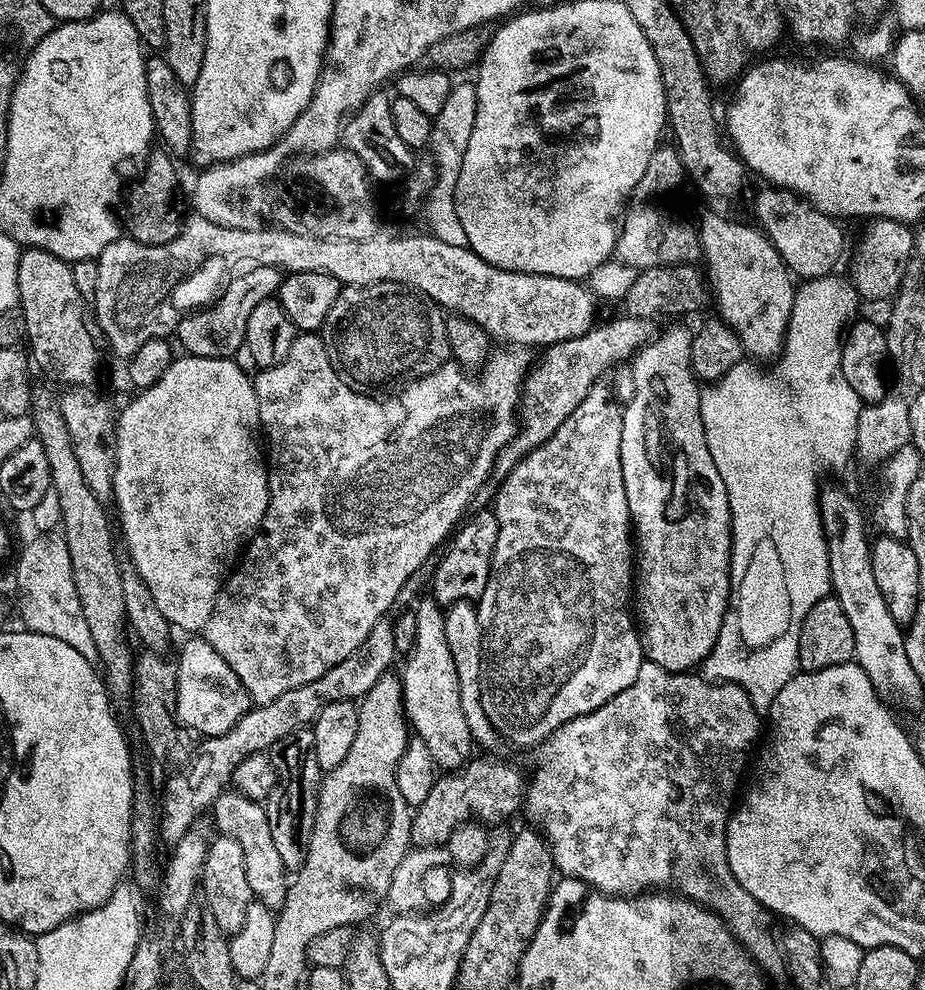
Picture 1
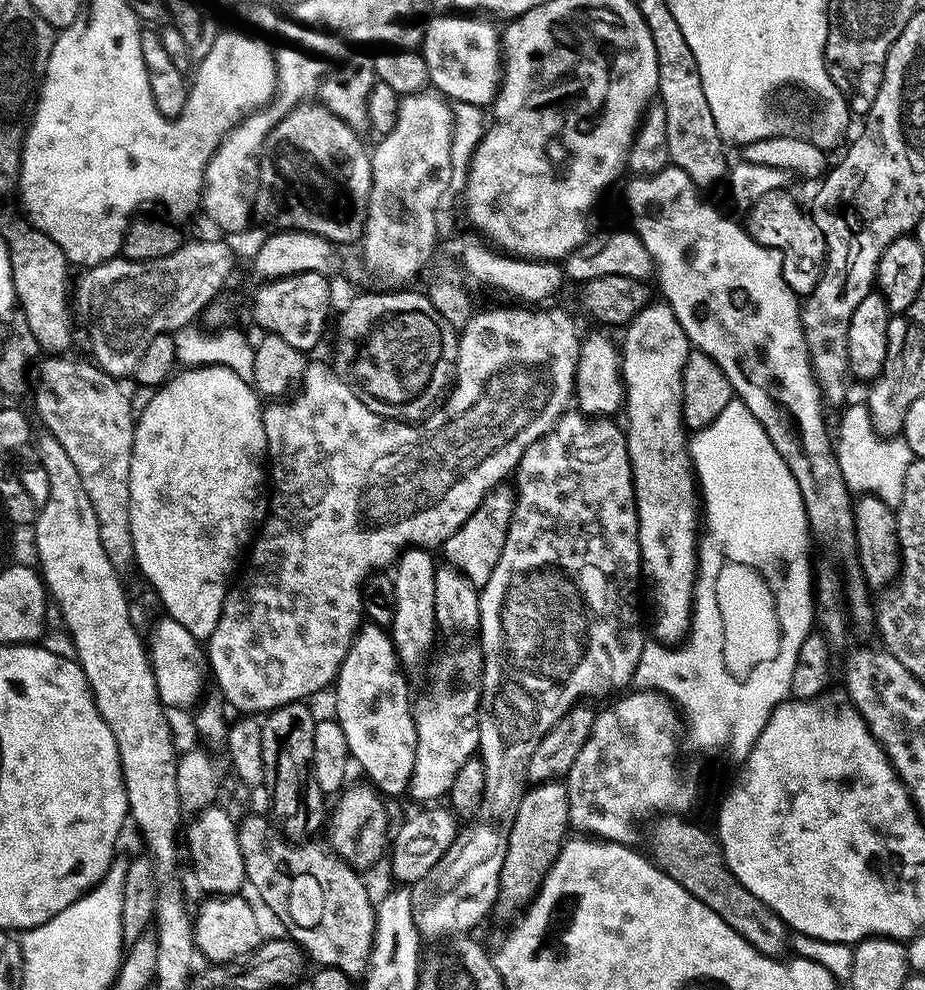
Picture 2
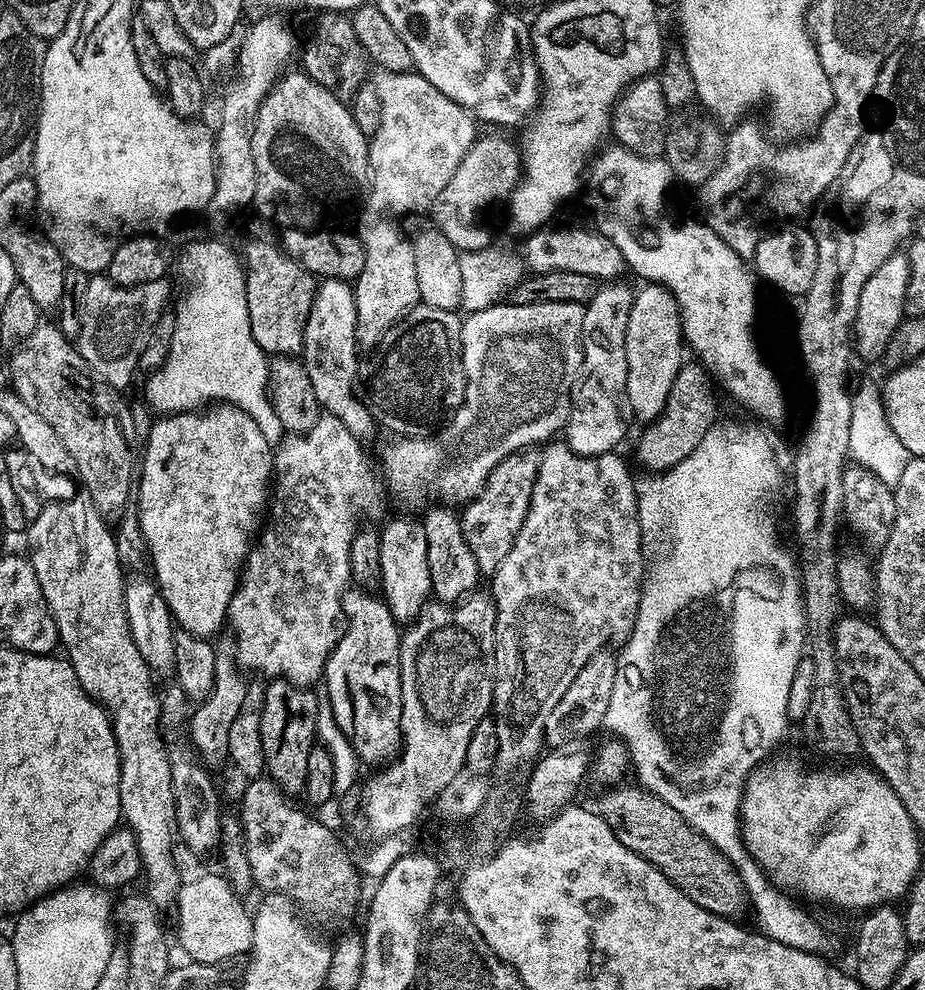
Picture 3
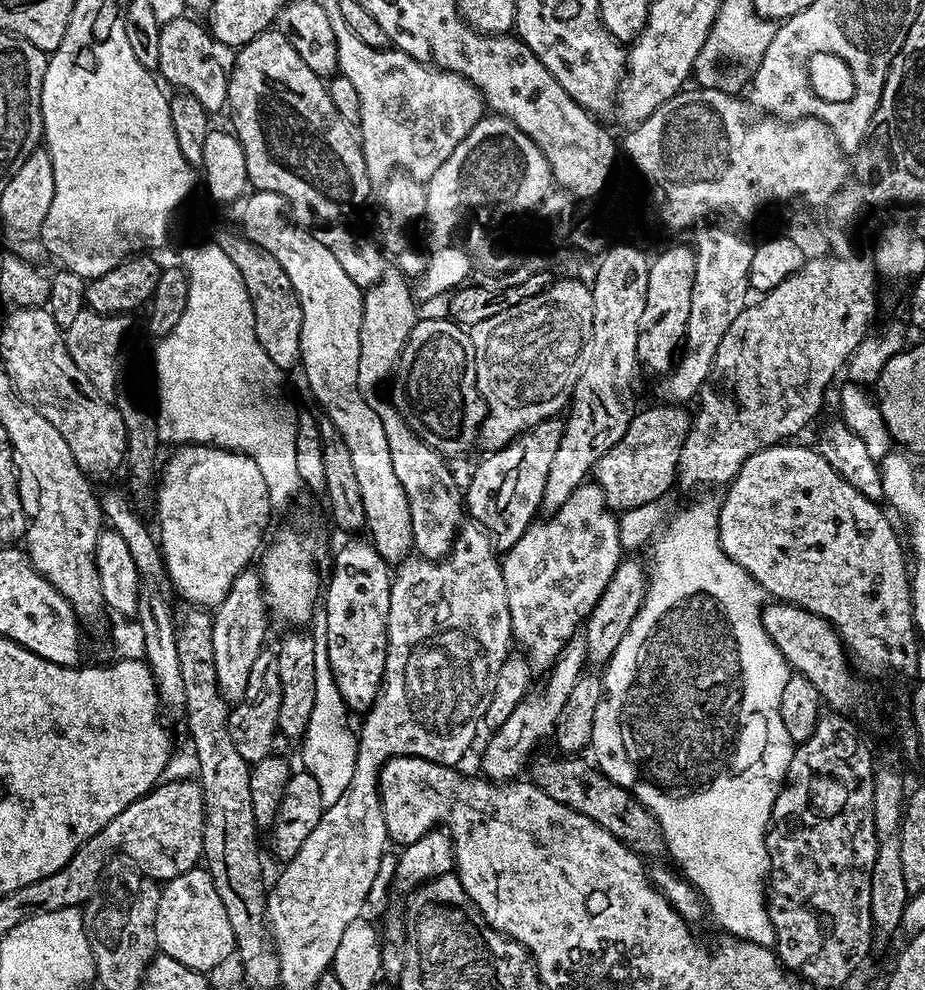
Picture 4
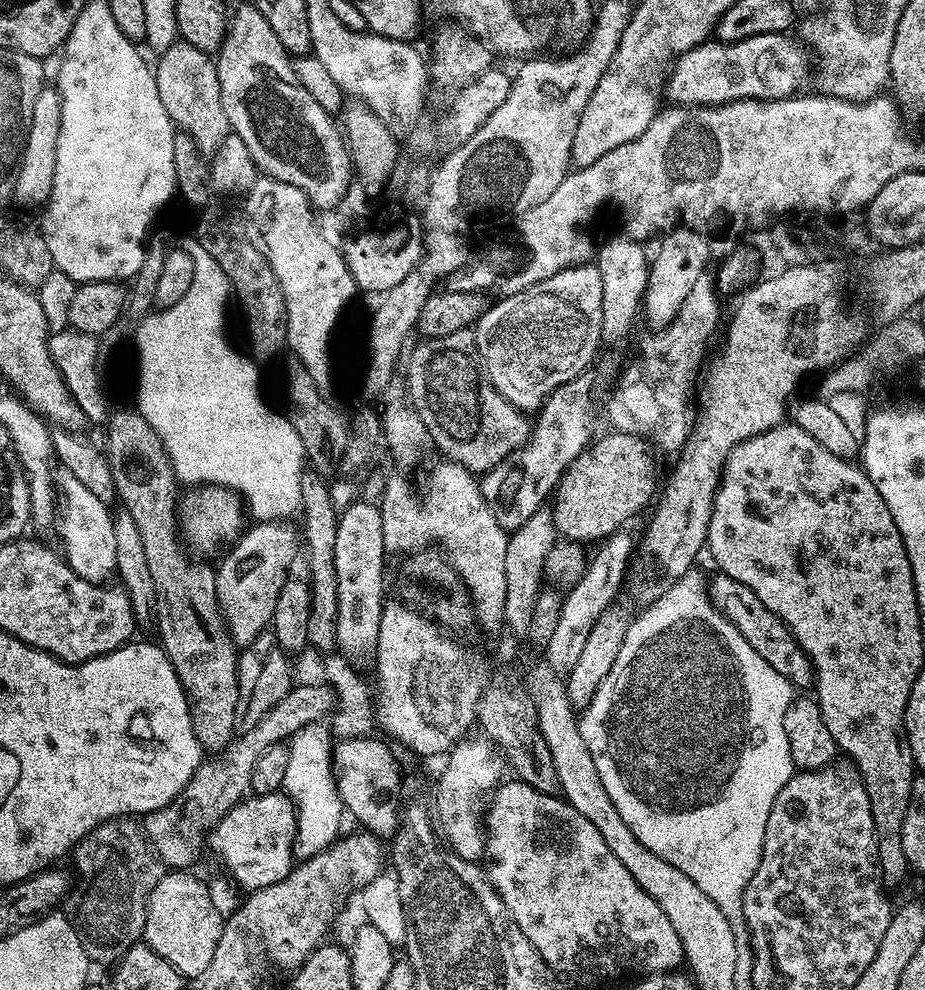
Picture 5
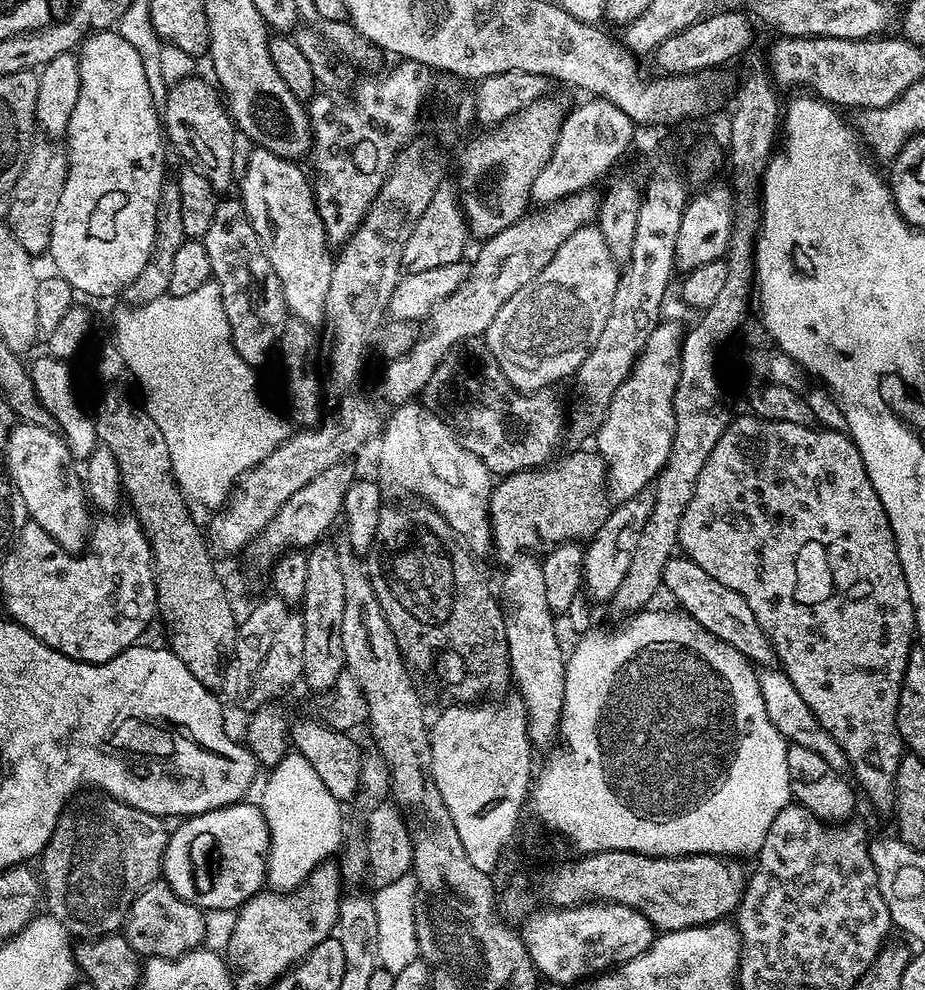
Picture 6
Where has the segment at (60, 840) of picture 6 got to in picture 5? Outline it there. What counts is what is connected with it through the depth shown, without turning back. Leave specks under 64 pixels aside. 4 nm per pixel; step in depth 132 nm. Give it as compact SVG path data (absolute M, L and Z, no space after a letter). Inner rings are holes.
M132 818L109 820L90 830L76 845L75 856L77 870L96 872L96 877L89 882L81 900L76 890L68 892L62 901L63 911L68 921L76 925L89 961L93 965L115 965L143 937L148 895L164 875L165 865L142 835L141 825Z

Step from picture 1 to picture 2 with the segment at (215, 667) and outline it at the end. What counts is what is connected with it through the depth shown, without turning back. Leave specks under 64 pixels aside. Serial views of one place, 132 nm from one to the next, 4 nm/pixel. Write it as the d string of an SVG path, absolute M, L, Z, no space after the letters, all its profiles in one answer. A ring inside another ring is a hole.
M160 618L156 621L150 635L150 659L161 704L169 709L184 708L187 704L195 705L201 699L205 691L206 652L201 641L190 634L190 630L182 626L182 622L171 618Z

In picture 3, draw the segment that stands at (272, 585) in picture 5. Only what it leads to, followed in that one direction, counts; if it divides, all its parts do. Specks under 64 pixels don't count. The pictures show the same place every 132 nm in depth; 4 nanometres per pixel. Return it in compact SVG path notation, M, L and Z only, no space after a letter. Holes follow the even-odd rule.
M221 635L215 643L216 656L214 668L214 684L205 700L199 701L200 708L191 713L186 724L186 732L190 743L205 761L228 760L228 743L230 742L230 725L234 718L238 718L238 710L242 710L242 703L247 692L247 679L243 678L243 671L236 656L235 641L231 635Z

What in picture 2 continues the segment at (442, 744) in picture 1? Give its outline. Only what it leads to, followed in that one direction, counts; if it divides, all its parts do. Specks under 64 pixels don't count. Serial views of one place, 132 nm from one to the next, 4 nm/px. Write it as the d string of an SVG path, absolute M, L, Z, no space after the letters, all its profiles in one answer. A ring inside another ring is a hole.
M406 548L397 556L394 571L391 573L396 605L390 635L401 664L408 670L425 667L429 659L428 651L431 650L436 636L438 637L434 618L434 574L438 561L432 556L435 555L426 548Z

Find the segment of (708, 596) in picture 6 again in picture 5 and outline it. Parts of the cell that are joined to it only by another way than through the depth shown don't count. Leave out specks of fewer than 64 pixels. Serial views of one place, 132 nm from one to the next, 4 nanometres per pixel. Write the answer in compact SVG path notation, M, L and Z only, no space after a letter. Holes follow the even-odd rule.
M716 574L716 577L710 580L710 595L713 604L735 626L738 634L742 634L742 638L746 638L746 642L750 642L750 646L766 662L770 662L770 666L774 666L774 670L778 670L778 674L782 674L782 678L786 678L800 690L808 690L813 687L814 673L808 656L800 648L799 642L793 638L792 631L773 612L766 610L766 606L762 606L762 602L758 602L758 594L754 594L754 590L750 590L750 586L742 586L742 582L738 582L734 578Z

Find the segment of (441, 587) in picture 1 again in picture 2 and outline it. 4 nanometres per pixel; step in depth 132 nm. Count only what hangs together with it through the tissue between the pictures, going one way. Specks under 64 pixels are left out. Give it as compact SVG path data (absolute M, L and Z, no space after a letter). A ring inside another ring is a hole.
M505 482L494 486L486 498L462 522L454 534L442 546L442 552L449 556L451 563L468 579L471 584L482 586L490 582L490 574L494 574L494 566L498 566L498 558L502 558L502 546L506 546L506 534L510 526L510 518L514 518L514 506L516 505L516 490L511 483Z

